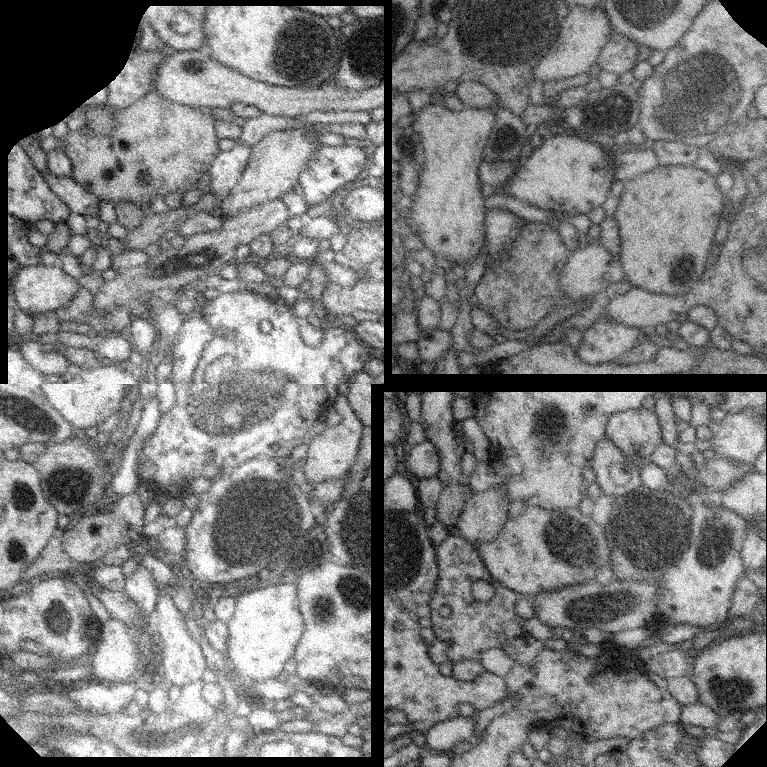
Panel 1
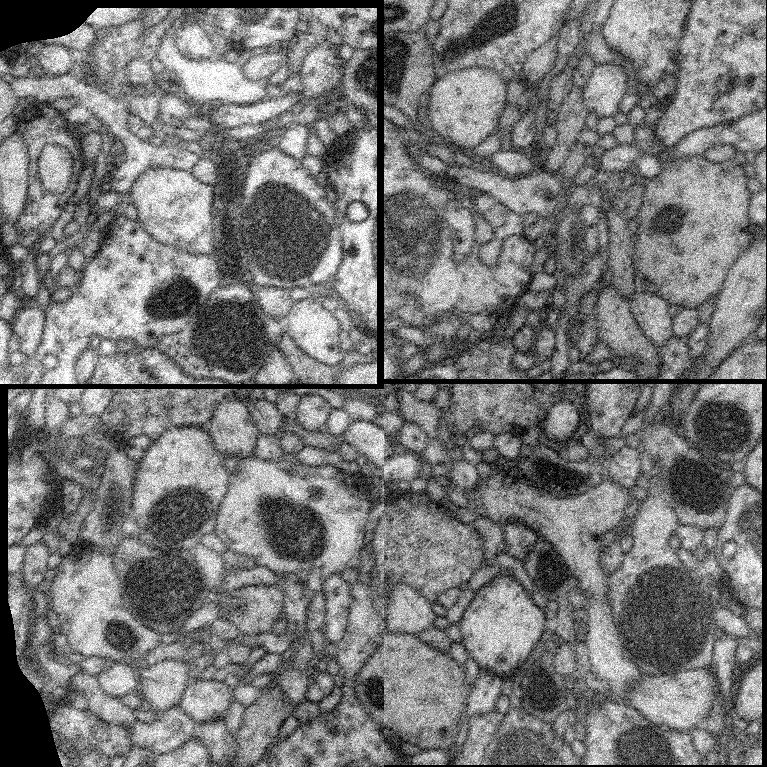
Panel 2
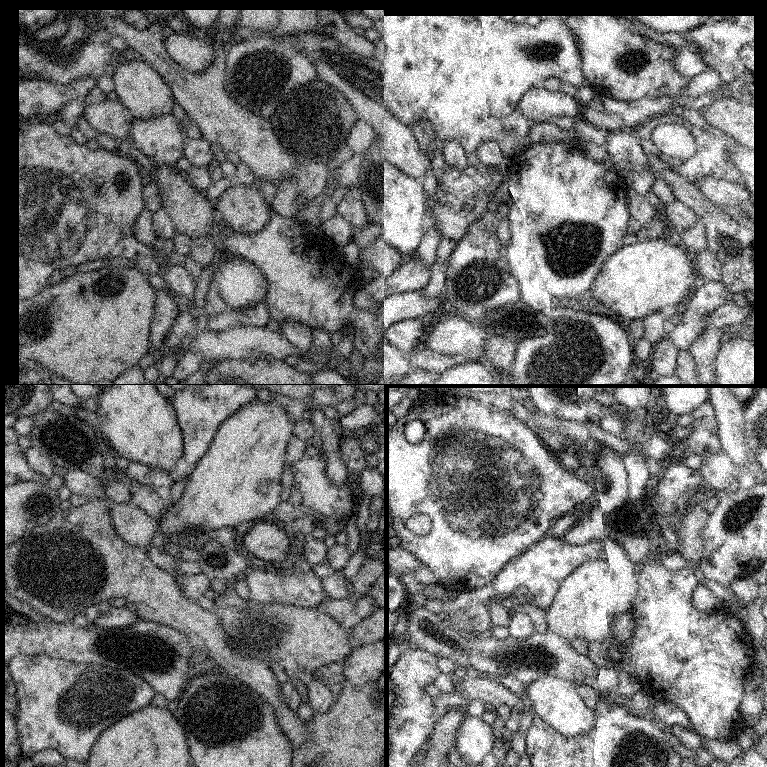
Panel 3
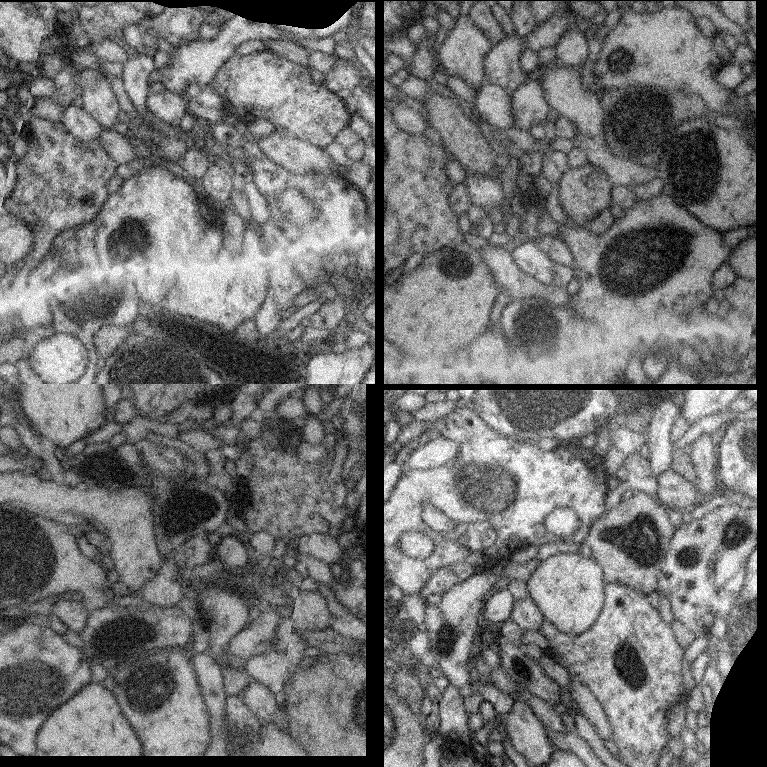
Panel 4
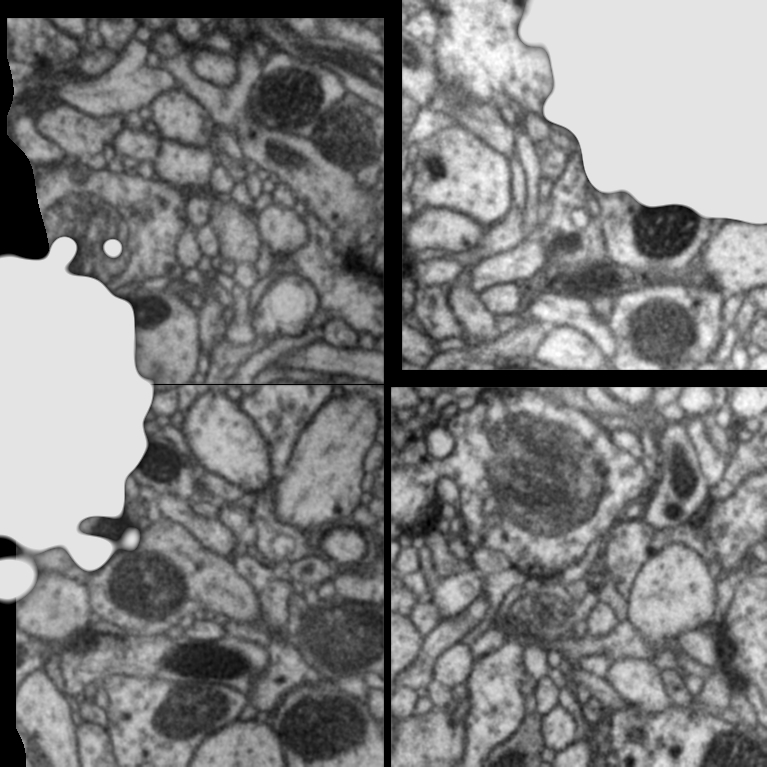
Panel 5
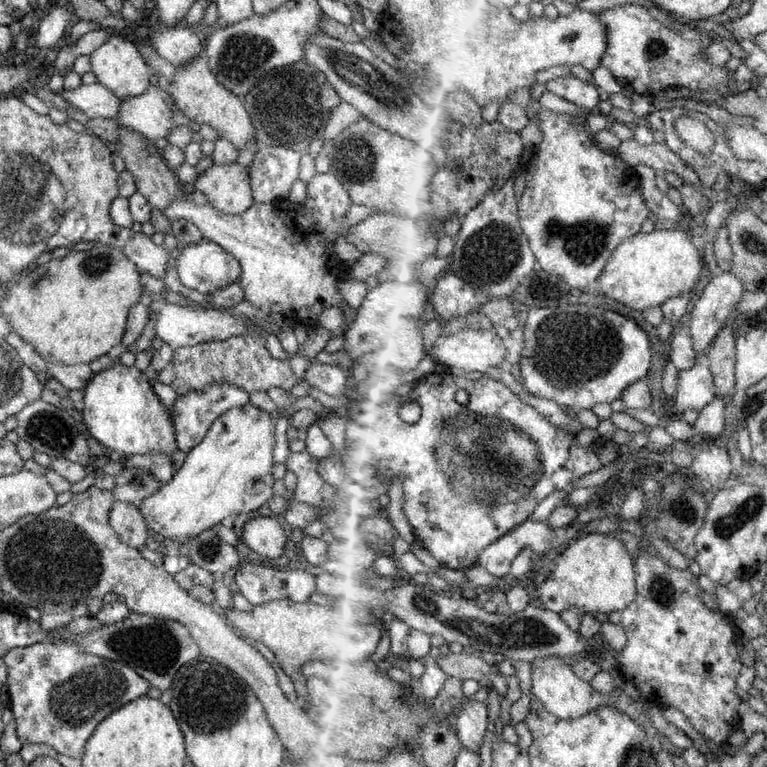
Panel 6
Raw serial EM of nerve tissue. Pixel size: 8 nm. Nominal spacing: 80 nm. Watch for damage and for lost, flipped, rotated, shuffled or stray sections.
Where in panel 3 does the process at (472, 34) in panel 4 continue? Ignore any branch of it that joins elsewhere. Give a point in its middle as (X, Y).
(140, 88)

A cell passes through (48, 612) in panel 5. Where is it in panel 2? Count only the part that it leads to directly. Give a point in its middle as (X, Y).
(680, 700)

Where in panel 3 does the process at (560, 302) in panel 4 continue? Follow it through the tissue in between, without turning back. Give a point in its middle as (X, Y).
(51, 205)

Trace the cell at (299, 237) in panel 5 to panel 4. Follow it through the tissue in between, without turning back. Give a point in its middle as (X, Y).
(585, 193)

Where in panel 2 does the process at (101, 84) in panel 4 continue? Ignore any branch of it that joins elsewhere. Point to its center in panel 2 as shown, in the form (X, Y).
(137, 288)

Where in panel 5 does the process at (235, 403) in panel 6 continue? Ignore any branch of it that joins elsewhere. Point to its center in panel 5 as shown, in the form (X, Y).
(284, 403)

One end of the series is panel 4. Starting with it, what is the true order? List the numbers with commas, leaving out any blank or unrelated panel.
4, 2, 1, 6, 3, 5

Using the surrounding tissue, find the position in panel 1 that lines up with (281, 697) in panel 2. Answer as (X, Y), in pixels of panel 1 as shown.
(719, 364)

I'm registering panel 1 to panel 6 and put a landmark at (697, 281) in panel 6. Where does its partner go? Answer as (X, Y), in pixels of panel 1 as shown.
(216, 660)

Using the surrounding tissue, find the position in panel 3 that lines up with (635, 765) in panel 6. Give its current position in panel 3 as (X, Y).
(636, 763)

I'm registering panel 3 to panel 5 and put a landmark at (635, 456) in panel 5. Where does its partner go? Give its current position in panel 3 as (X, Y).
(563, 471)

